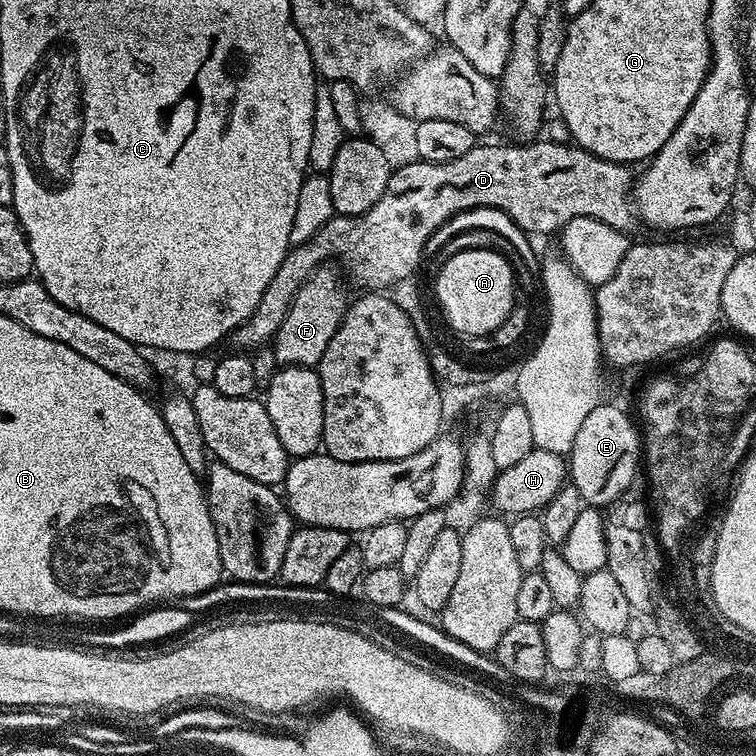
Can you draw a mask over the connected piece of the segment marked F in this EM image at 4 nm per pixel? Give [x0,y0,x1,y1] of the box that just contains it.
[270,266,350,368]

